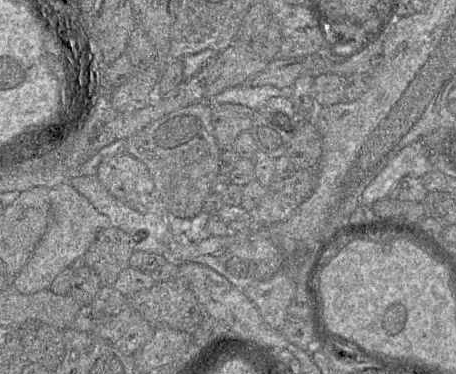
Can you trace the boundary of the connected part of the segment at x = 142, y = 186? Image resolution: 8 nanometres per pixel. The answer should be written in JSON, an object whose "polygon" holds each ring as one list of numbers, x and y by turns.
{"polygon":[[128,153,104,158,95,177,122,202,154,193,154,182,148,168]]}

